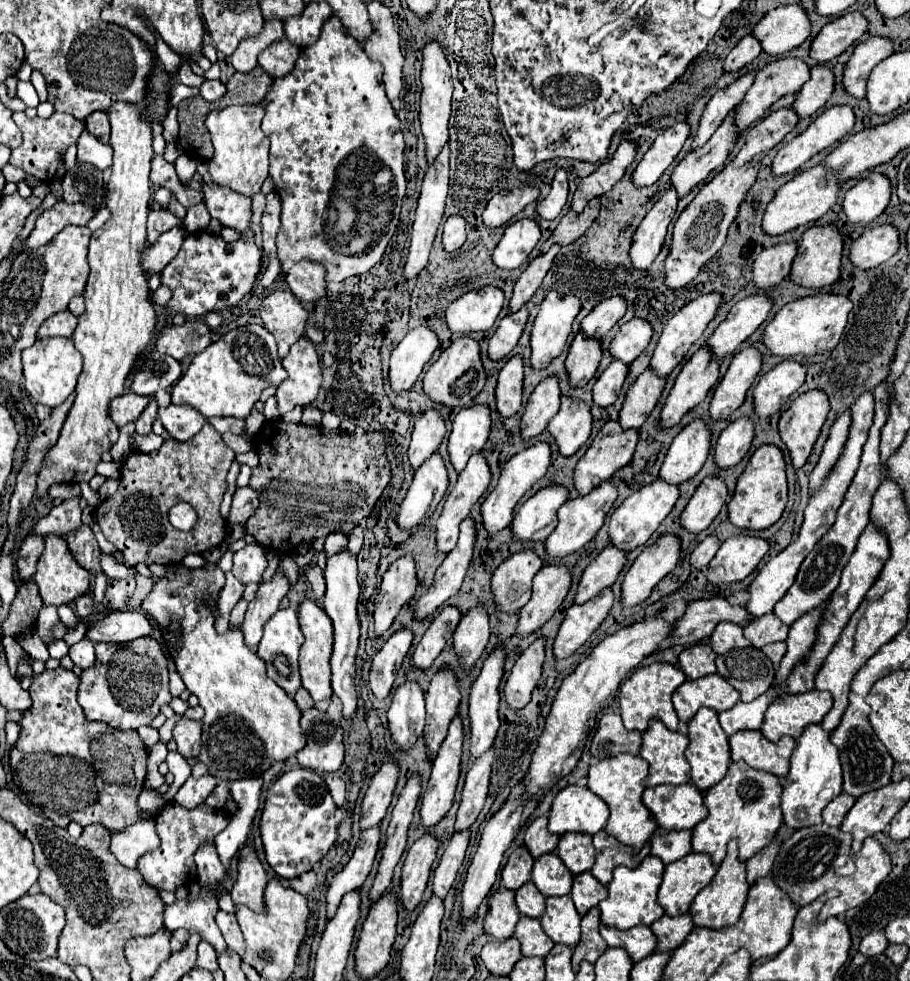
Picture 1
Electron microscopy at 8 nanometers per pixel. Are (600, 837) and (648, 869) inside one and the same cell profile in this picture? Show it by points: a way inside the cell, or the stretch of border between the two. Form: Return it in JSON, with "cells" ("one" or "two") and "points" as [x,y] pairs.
{"cells":"two","points":[[608,885],[611,883],[613,870],[617,866],[623,865],[627,868],[636,868],[637,866],[639,866],[641,862]]}

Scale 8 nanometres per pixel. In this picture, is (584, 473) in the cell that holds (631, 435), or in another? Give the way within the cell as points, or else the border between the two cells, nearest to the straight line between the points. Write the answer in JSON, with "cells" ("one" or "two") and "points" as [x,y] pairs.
{"cells":"one","points":[[607,451]]}

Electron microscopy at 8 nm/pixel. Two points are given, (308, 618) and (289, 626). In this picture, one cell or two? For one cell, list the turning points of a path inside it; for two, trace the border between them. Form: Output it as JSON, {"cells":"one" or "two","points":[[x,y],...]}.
{"cells":"two","points":[[296,610],[299,619],[299,626],[304,636],[304,642],[301,646],[300,654],[298,657],[302,686]]}

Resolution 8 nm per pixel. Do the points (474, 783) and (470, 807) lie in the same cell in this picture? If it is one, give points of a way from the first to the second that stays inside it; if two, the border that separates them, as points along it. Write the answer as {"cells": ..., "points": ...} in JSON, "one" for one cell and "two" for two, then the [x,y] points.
{"cells":"one","points":[[469,806]]}

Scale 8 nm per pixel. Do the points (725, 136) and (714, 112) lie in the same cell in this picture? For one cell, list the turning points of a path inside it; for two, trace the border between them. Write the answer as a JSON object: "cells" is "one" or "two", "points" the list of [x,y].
{"cells":"two","points":[[691,151],[702,148],[704,143],[711,139],[717,128],[726,120],[726,117],[734,111]]}

